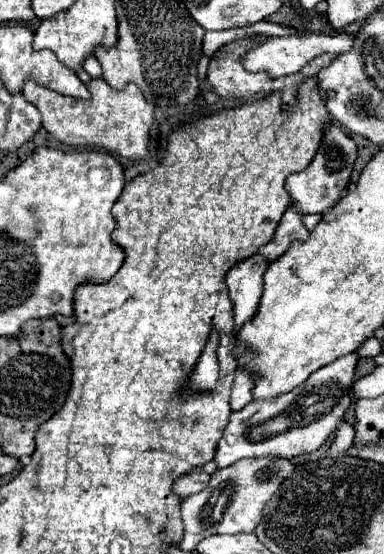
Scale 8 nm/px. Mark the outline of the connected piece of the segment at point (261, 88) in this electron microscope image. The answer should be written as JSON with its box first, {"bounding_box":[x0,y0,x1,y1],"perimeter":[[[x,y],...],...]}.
{"bounding_box":[208,35,272,101],"perimeter":[[[252,35],[252,37],[242,37],[242,39],[234,39],[230,43],[226,43],[224,47],[220,47],[208,63],[208,83],[212,85],[212,91],[224,99],[240,99],[246,101],[248,97],[258,97],[258,95],[268,95],[270,93],[270,83],[272,77],[266,71],[258,71],[258,73],[250,73],[246,71],[246,67],[242,65],[246,53],[254,47],[258,47],[260,43],[264,43],[268,39],[268,35]]]}

